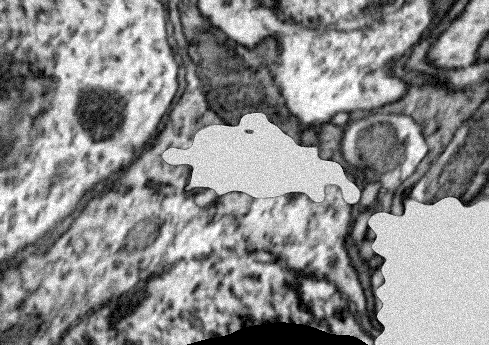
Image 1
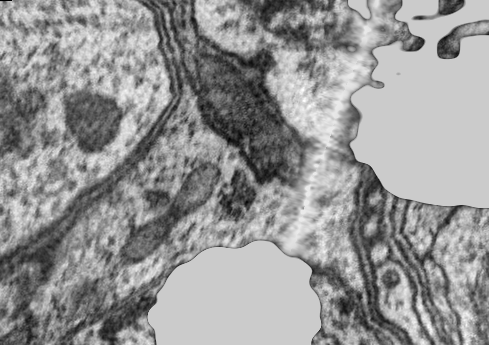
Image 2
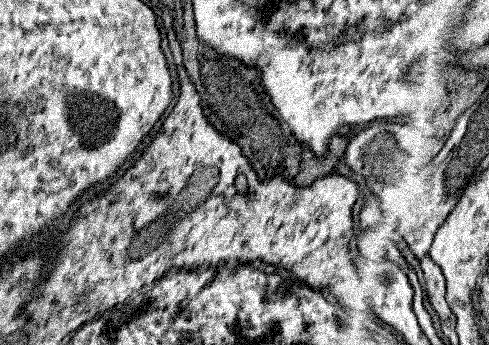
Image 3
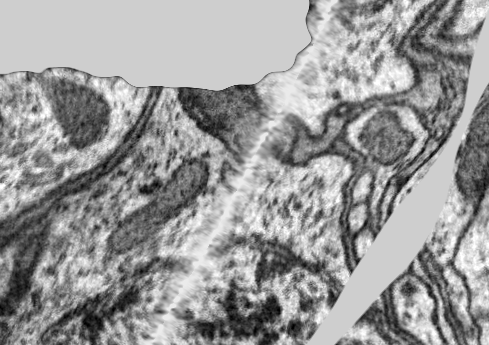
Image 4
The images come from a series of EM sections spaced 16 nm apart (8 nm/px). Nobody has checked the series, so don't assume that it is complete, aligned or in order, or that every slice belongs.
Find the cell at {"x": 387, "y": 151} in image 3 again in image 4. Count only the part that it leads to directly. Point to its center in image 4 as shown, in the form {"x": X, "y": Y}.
{"x": 390, "y": 136}

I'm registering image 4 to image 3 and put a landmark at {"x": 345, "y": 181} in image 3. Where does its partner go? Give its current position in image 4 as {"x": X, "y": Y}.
{"x": 341, "y": 158}

